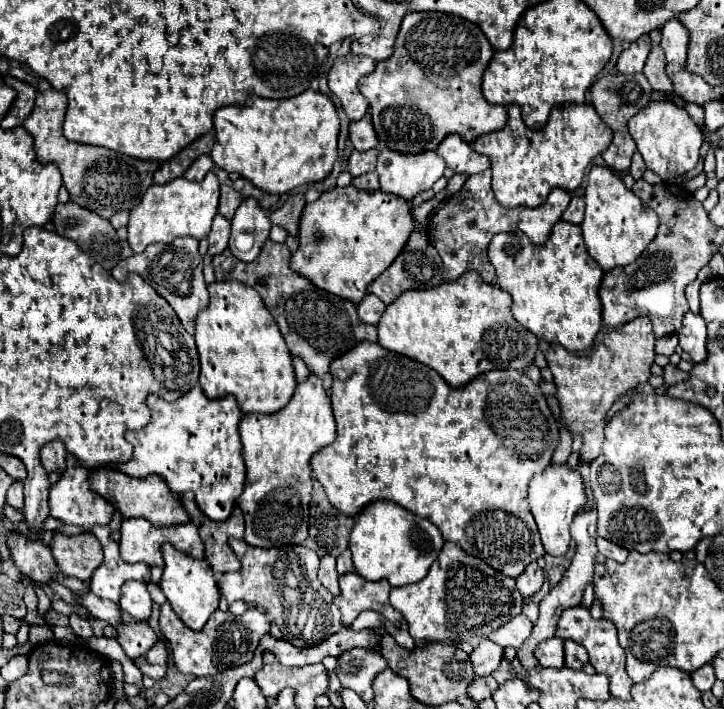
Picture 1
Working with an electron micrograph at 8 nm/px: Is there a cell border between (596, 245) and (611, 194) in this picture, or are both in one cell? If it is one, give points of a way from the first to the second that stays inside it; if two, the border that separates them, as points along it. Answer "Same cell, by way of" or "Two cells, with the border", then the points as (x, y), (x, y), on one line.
Same cell, by way of (612, 244)

